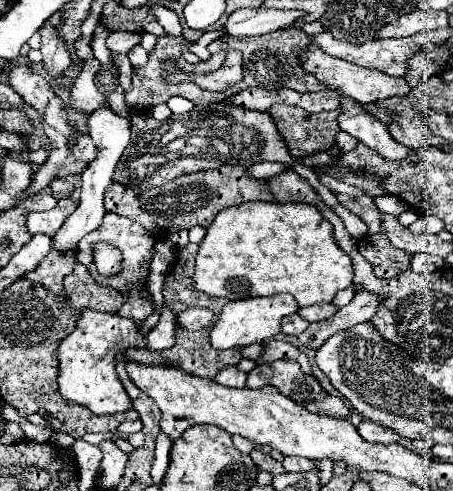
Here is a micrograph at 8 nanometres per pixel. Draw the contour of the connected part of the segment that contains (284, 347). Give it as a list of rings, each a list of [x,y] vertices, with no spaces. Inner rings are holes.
[[[278,339],[264,341],[264,345],[266,345],[264,357],[262,357],[262,361],[258,361],[258,363],[268,363],[268,361],[274,361],[274,359],[282,359],[282,357],[286,357],[286,359],[294,359],[296,363],[300,363],[304,375],[314,377],[312,367],[310,367],[310,361],[308,361],[306,353],[304,353],[300,347],[296,347],[296,345],[288,343],[288,341],[278,341]]]

